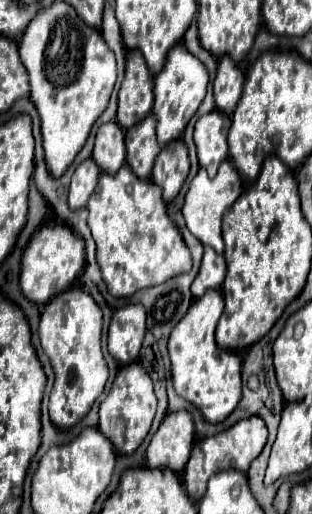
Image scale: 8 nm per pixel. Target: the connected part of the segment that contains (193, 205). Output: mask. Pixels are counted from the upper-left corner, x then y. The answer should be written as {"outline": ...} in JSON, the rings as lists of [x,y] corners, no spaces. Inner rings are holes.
{"outline":[[[223,161],[217,175],[211,179],[207,171],[201,167],[195,179],[189,185],[189,191],[185,195],[185,205],[183,205],[183,217],[189,227],[189,231],[201,239],[203,245],[213,247],[219,255],[223,253],[223,239],[221,239],[221,217],[223,213],[235,203],[235,199],[241,195],[241,177],[231,165],[231,161]]]}

